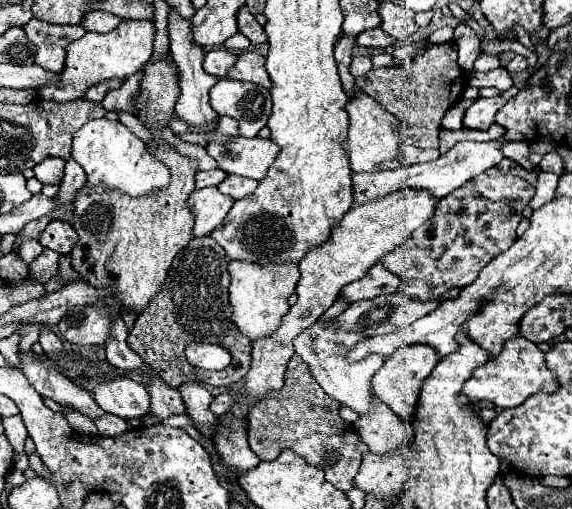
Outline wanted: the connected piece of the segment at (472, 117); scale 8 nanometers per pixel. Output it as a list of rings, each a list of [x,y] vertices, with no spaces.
[[[513,87],[513,89],[509,89],[509,91],[499,93],[497,97],[491,97],[491,99],[479,97],[479,99],[465,111],[463,127],[467,127],[467,129],[477,129],[477,131],[487,131],[487,129],[491,127],[491,123],[495,121],[497,111],[499,111],[517,91],[519,91],[519,89]]]

